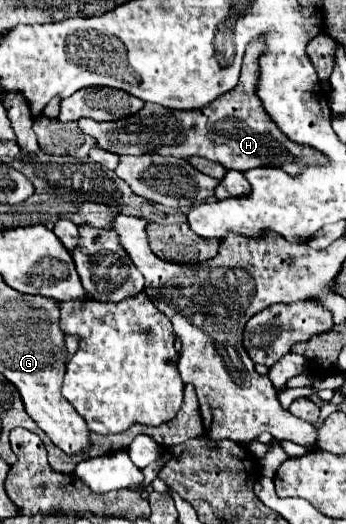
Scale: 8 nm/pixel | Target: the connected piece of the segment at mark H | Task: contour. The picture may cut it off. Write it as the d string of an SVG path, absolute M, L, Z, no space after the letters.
M262 39L252 41L252 45L246 51L242 75L236 89L232 89L232 93L226 93L224 97L218 97L216 101L212 101L202 109L174 111L156 103L146 103L136 115L126 119L108 121L108 123L94 121L94 119L80 119L78 125L82 133L94 137L100 149L116 155L158 153L158 155L174 155L182 159L198 155L234 171L272 165L284 169L286 173L296 175L304 169L304 165L324 161L324 157L320 157L320 153L316 153L314 149L304 149L304 145L296 145L284 139L282 133L276 129L276 125L272 125L270 117L264 115L260 99L254 93L256 77L258 77L258 57L262 49L264 49Z

